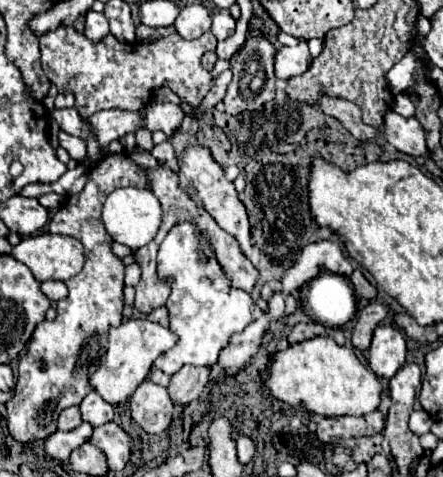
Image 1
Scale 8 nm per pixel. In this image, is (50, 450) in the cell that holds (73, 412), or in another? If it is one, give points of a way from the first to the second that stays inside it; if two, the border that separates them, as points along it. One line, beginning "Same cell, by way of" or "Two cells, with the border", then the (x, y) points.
Two cells, with the border (57, 429), (62, 431), (73, 430), (80, 426), (83, 422)

